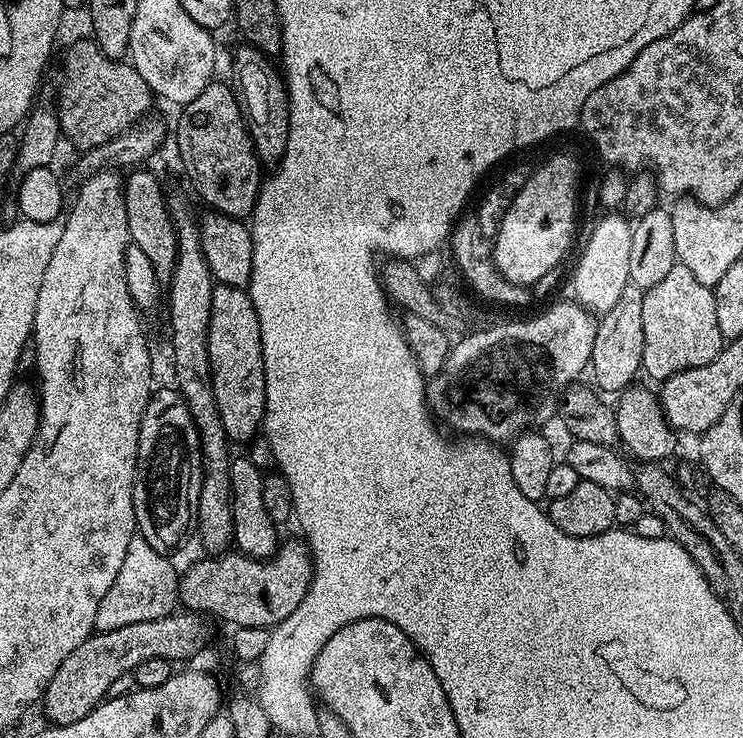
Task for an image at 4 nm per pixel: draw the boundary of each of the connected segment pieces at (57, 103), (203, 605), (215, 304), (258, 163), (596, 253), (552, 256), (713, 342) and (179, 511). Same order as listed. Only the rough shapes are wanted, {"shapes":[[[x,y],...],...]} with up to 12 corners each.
{"shapes":[[[95,39],[64,56],[54,107],[80,150],[153,111],[131,63]],[[307,543],[190,565],[179,603],[271,629],[312,581]],[[212,289],[212,389],[229,441],[261,431],[266,374],[247,291]],[[237,93],[183,105],[176,148],[211,211],[251,217],[262,183]],[[604,214],[572,276],[576,303],[609,312],[630,283],[632,224]],[[552,156],[490,248],[509,284],[536,284],[576,232],[576,164]],[[677,262],[642,302],[642,368],[718,358],[714,291]],[[177,389],[153,393],[132,481],[136,527],[169,550],[193,527],[200,434]]]}

